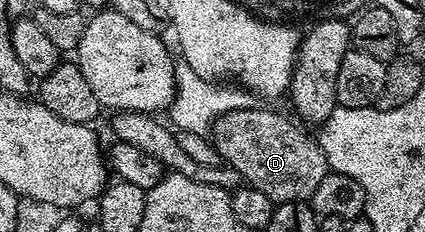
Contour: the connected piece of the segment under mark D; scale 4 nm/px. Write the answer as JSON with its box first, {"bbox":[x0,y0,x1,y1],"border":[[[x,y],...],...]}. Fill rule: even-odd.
{"bbox":[214,105,330,205],"border":[[[253,105],[221,115],[214,124],[214,142],[221,160],[239,171],[247,186],[258,189],[258,193],[266,193],[273,205],[311,200],[314,189],[318,189],[322,177],[330,170],[323,146],[316,144],[303,131],[303,126],[289,119]]]}

